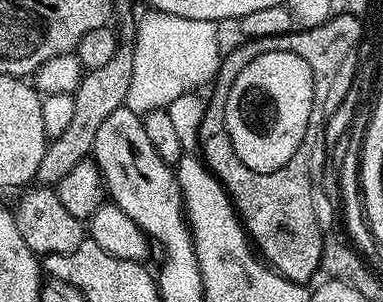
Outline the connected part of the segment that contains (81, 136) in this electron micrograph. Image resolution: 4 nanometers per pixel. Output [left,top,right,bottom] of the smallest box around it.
[35,50,133,186]

